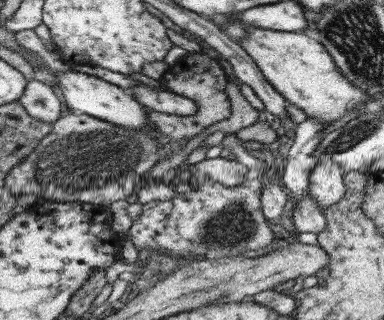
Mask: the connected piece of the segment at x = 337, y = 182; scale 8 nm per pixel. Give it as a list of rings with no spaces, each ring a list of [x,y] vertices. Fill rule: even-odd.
[[[331,160],[315,162],[307,179],[309,179],[308,194],[311,194],[313,202],[321,211],[341,200],[341,196],[345,194],[342,171]]]

